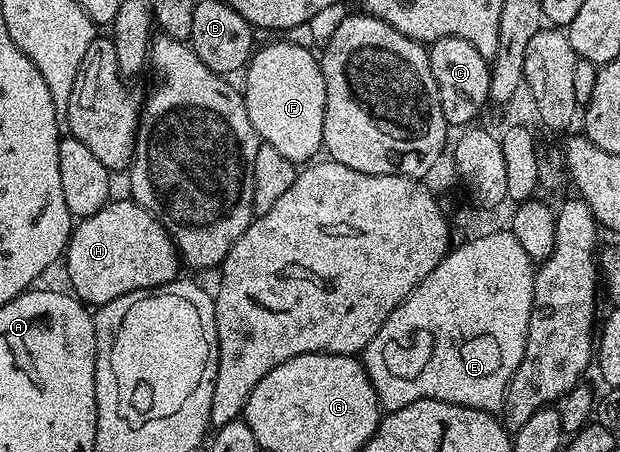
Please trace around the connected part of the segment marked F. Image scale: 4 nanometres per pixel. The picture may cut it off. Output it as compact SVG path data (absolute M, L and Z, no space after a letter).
M270 43L267 47L259 46L251 55L244 71L245 75L246 108L259 140L272 145L272 149L284 153L284 157L288 157L296 165L313 160L317 156L314 154L323 150L322 134L324 133L324 113L326 112L326 86L319 56L315 52L313 55L308 48L301 47L298 43Z

